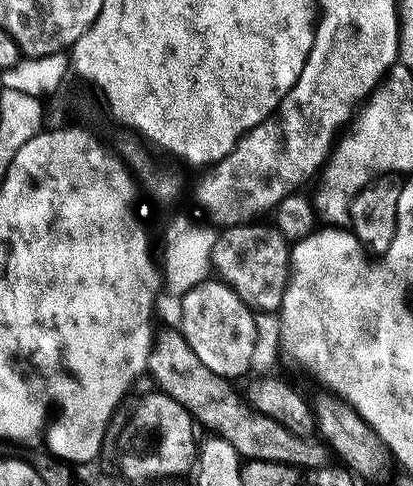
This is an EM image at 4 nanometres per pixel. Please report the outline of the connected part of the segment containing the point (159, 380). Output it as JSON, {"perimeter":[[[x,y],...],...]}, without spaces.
{"perimeter":[[[181,330],[162,331],[153,336],[145,370],[154,378],[153,385],[159,392],[174,398],[191,416],[195,424],[207,427],[208,432],[228,441],[243,460],[263,459],[288,463],[299,469],[317,469],[327,466],[328,451],[321,442],[296,437],[296,433],[280,425],[272,417],[250,406],[245,398],[238,396],[235,384],[223,375],[212,373],[188,345]]]}

